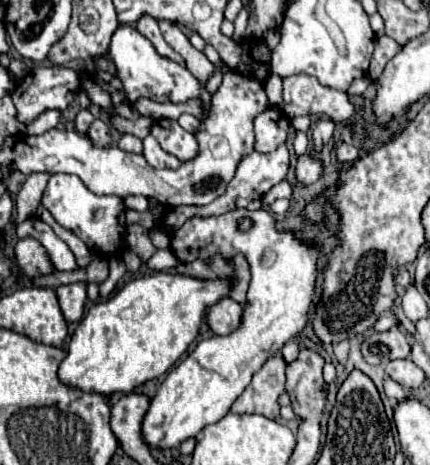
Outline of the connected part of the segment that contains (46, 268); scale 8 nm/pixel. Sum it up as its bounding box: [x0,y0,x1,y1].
[16,238,54,276]

